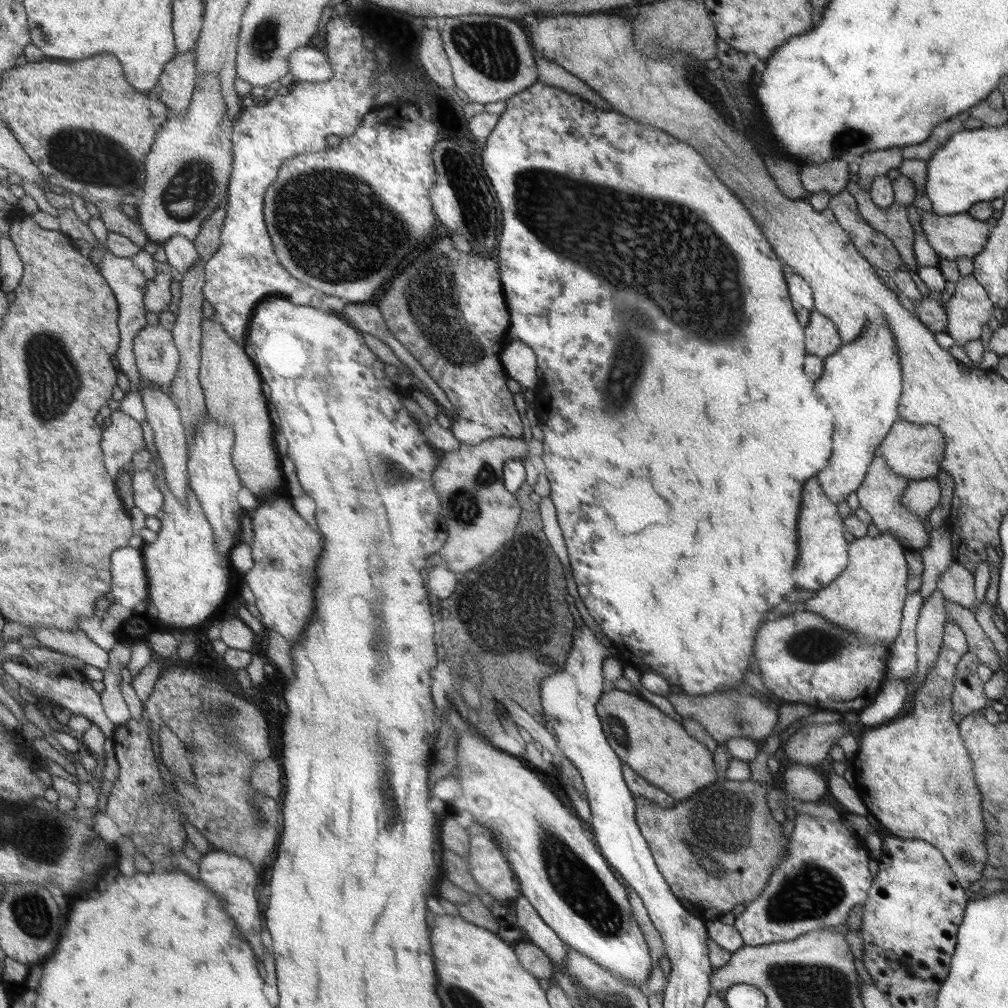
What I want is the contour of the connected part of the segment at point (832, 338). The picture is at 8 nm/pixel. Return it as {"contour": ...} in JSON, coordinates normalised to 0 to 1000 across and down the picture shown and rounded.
{"contour":[[[809,306],[804,310],[804,317],[799,323],[801,351],[819,357],[835,343],[829,322],[812,310]]]}

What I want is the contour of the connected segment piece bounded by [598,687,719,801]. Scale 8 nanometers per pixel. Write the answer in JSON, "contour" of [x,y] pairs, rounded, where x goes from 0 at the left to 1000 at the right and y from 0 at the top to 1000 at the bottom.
{"contour":[[[603,683],[594,694],[593,707],[606,741],[612,748],[615,746],[615,754],[669,794],[683,792],[713,772],[705,743],[684,728],[678,717],[657,708],[653,701],[635,689]]]}

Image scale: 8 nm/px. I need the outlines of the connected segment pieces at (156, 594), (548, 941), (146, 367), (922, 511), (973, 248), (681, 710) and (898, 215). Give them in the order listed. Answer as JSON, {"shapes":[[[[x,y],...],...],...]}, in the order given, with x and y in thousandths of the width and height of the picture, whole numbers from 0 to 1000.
{"shapes":[[[[151,454],[155,479],[163,492],[161,506],[164,511],[159,514],[159,526],[155,538],[142,541],[142,558],[147,575],[147,595],[157,603],[157,615],[166,625],[183,627],[214,605],[214,601],[226,589],[226,562],[222,556],[216,556],[212,544],[212,532],[201,500],[187,484],[186,499],[179,498],[166,484],[166,470],[162,457]]],[[[519,888],[510,893],[510,900],[512,915],[520,923],[522,931],[547,950],[550,961],[557,962],[563,947],[563,940],[558,932],[538,913]]],[[[145,321],[132,335],[138,373],[152,382],[169,384],[179,359],[171,330],[161,321]]],[[[929,474],[904,477],[896,489],[896,500],[920,517],[924,506],[934,495],[934,485]]],[[[912,208],[915,228],[933,257],[968,255],[983,236],[981,220],[970,219],[960,211],[935,214],[927,209]]],[[[731,684],[692,690],[664,688],[661,692],[675,710],[679,713],[690,713],[714,739],[724,732],[756,734],[768,726],[772,716],[772,707],[769,703],[762,701],[748,690],[734,688]]],[[[849,181],[841,182],[840,189],[847,194],[851,209],[863,224],[880,234],[893,251],[893,256],[900,268],[909,273],[913,264],[909,262],[907,253],[907,226],[901,219],[901,203],[895,201],[883,202],[881,206],[873,206],[865,202],[863,191],[859,188],[851,187]]]]}

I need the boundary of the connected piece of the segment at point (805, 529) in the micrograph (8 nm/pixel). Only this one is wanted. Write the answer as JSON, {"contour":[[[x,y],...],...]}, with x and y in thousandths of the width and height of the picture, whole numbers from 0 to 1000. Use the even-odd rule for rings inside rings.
{"contour":[[[810,472],[798,484],[798,500],[793,514],[793,556],[790,558],[789,575],[794,584],[815,585],[840,565],[841,538],[837,536],[837,520],[831,512],[827,497],[816,488]]]}

